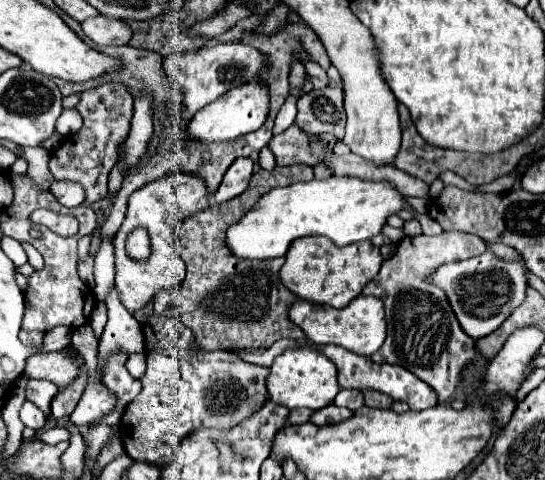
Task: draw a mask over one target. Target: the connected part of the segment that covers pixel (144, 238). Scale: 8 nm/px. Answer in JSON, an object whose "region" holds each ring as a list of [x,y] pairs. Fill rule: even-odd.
{"region":[[[137,227],[129,237],[127,237],[127,255],[131,259],[149,259],[151,255],[151,243],[149,243],[149,233],[143,227]]]}

